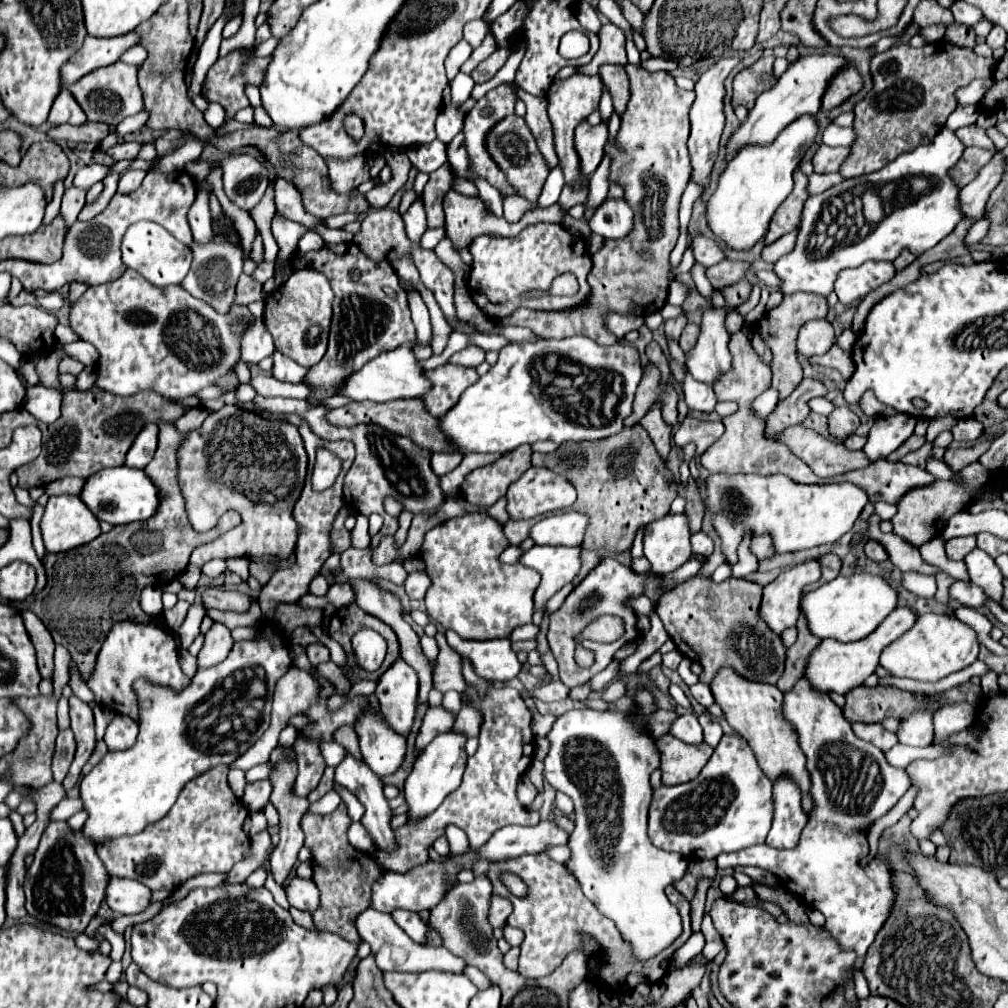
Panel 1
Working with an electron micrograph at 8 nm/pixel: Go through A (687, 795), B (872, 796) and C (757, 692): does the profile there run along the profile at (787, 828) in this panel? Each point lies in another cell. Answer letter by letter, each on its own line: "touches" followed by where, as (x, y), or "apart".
A: touches (773, 812)
B: touches (794, 844)
C: touches (798, 789)

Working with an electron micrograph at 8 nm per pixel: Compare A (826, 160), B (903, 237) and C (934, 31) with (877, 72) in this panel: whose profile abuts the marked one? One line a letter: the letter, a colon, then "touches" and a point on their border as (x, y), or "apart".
A: touches (844, 160)
B: touches (901, 155)
C: touches (935, 42)

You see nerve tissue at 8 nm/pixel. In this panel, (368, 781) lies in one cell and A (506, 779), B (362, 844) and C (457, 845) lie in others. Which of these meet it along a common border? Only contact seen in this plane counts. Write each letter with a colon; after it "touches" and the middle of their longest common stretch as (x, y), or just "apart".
A: touches (393, 851)
B: touches (369, 835)
C: apart

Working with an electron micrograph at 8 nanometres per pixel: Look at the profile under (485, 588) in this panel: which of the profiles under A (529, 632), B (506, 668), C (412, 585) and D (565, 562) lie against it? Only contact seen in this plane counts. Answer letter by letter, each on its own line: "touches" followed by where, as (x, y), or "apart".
A: touches (518, 625)
B: touches (473, 639)
C: touches (430, 584)
D: touches (537, 585)

